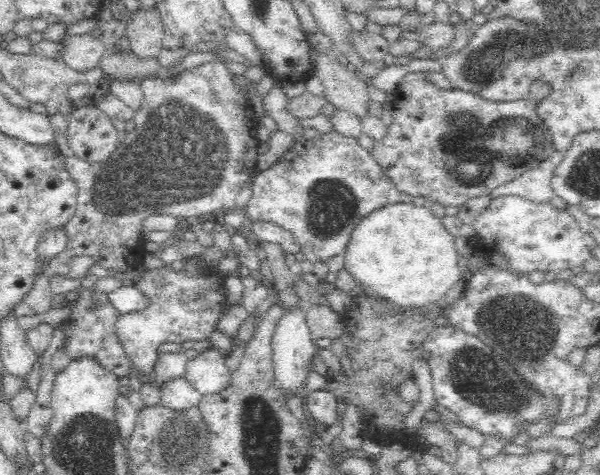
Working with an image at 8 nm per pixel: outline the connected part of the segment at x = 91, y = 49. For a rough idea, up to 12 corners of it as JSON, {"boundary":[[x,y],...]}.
{"boundary":[[90,36],[67,37],[66,63],[76,74],[98,68],[105,45]]}

